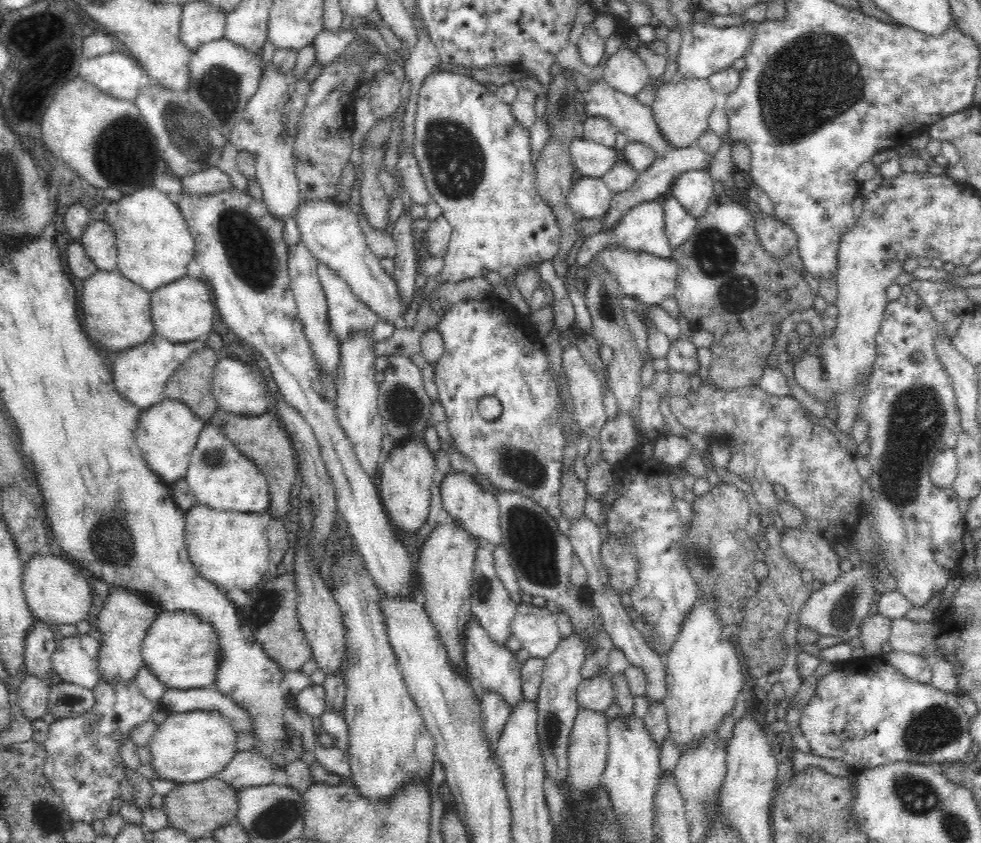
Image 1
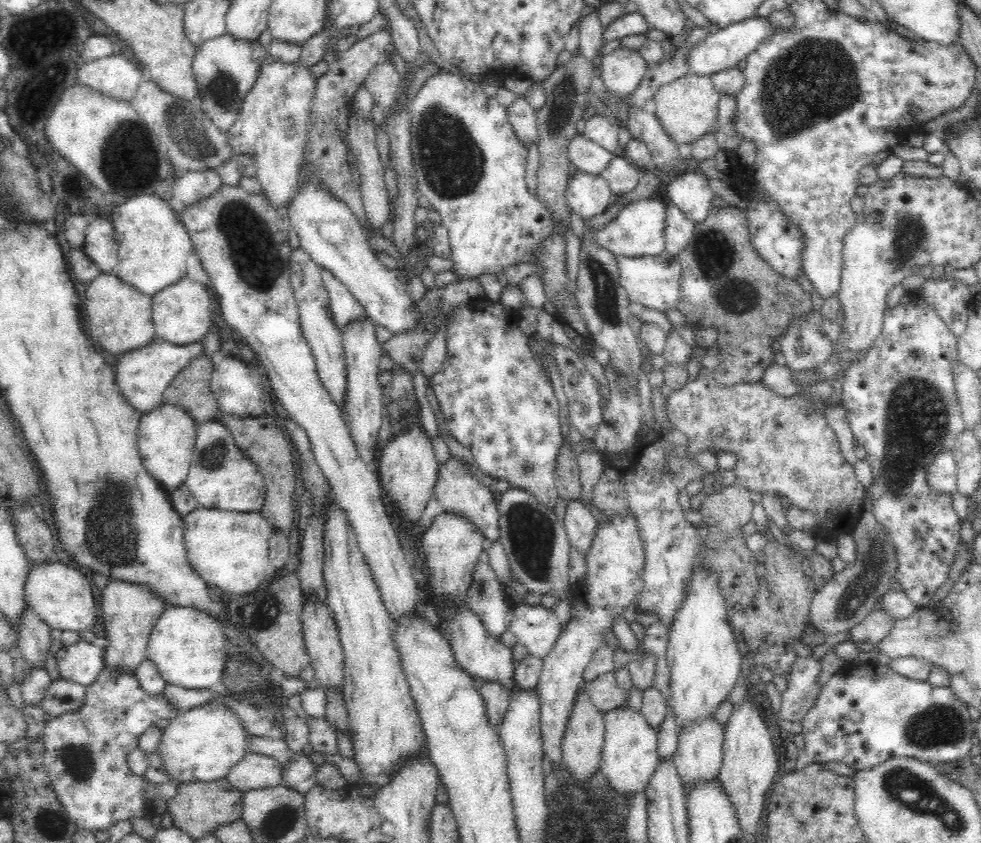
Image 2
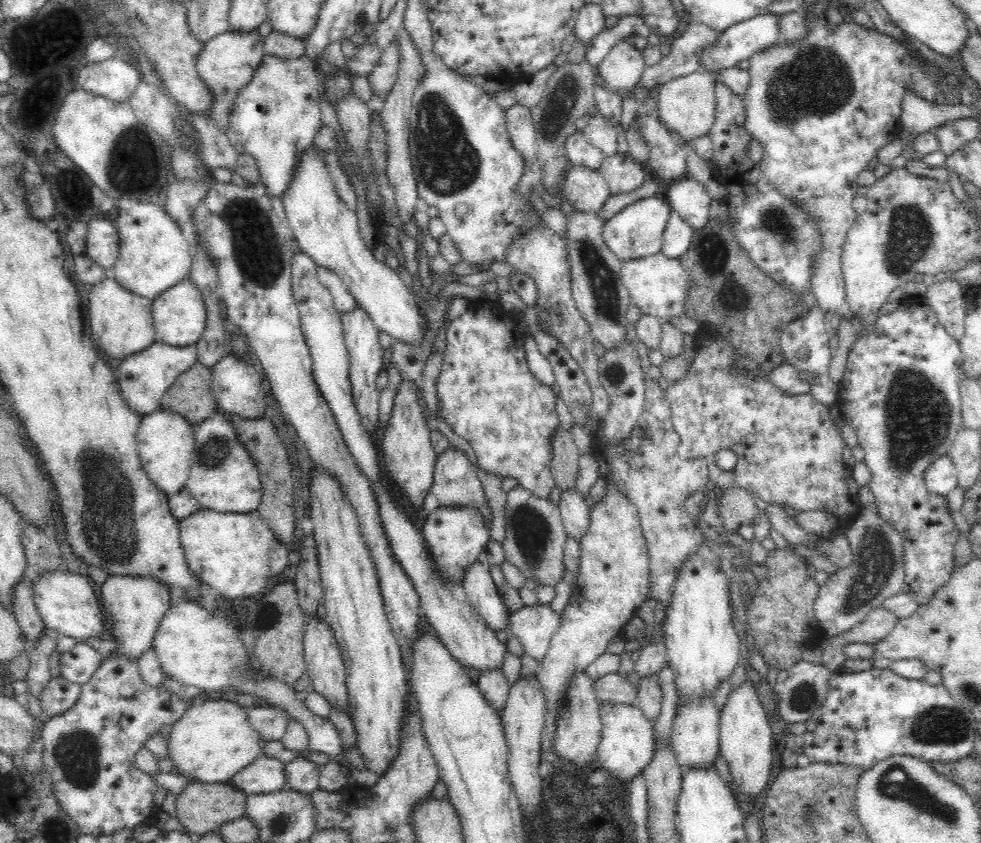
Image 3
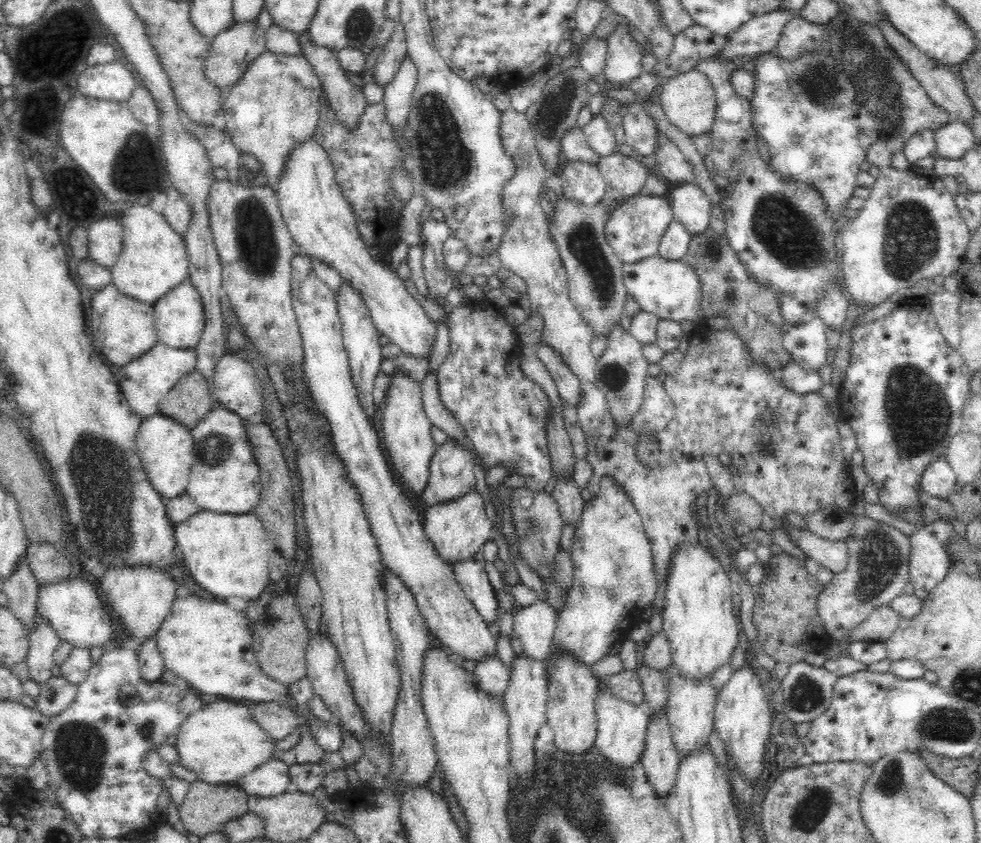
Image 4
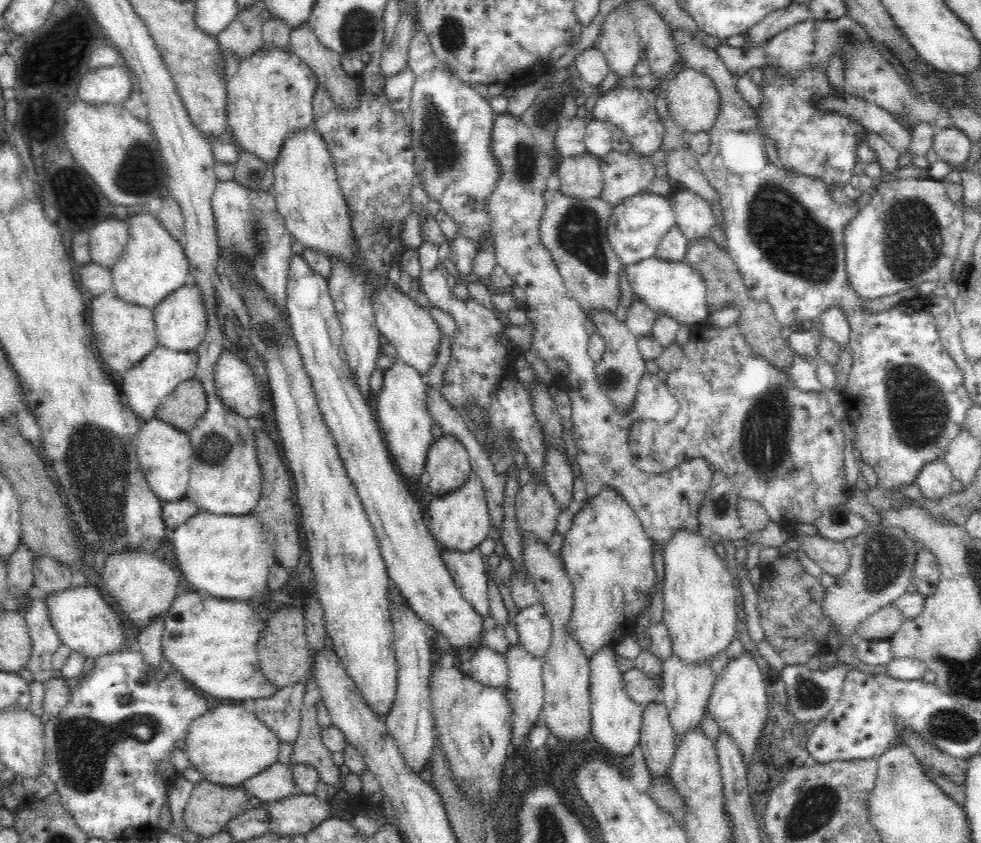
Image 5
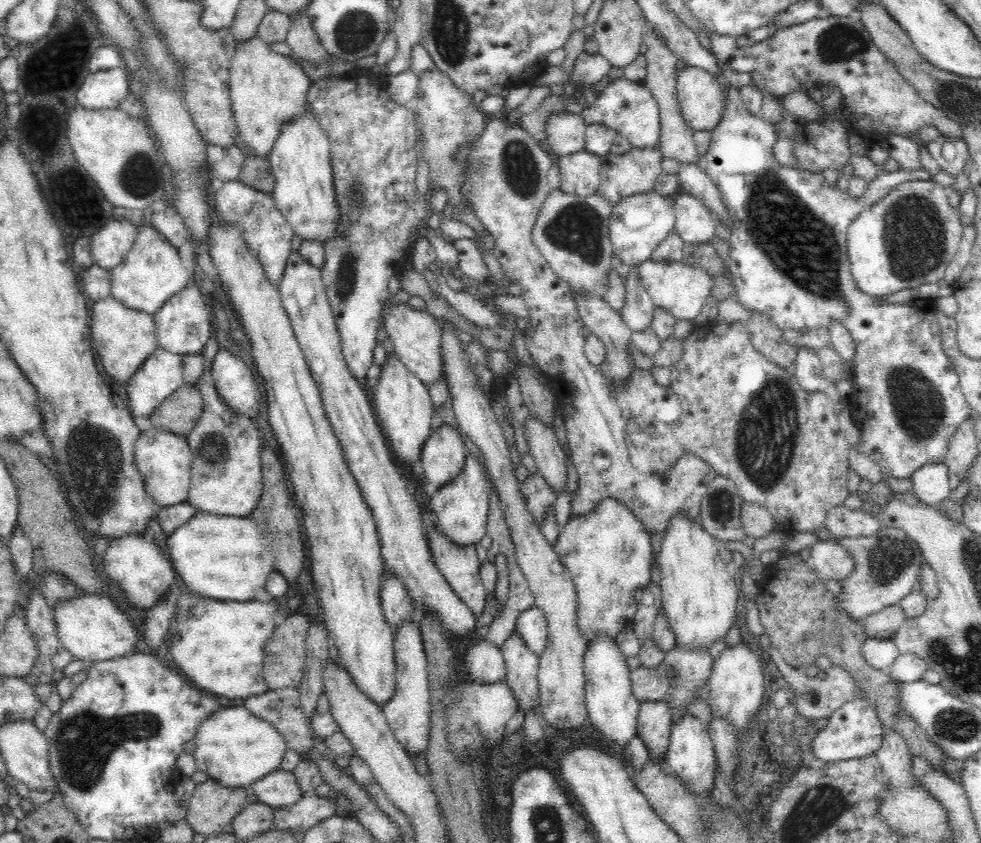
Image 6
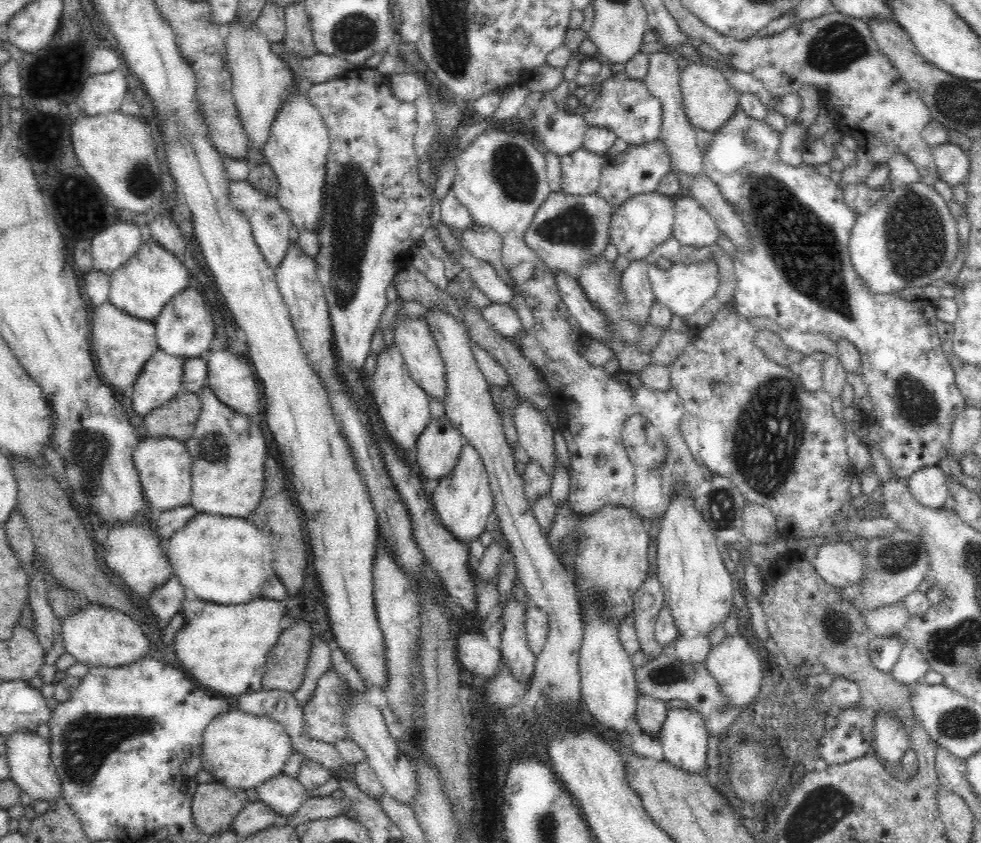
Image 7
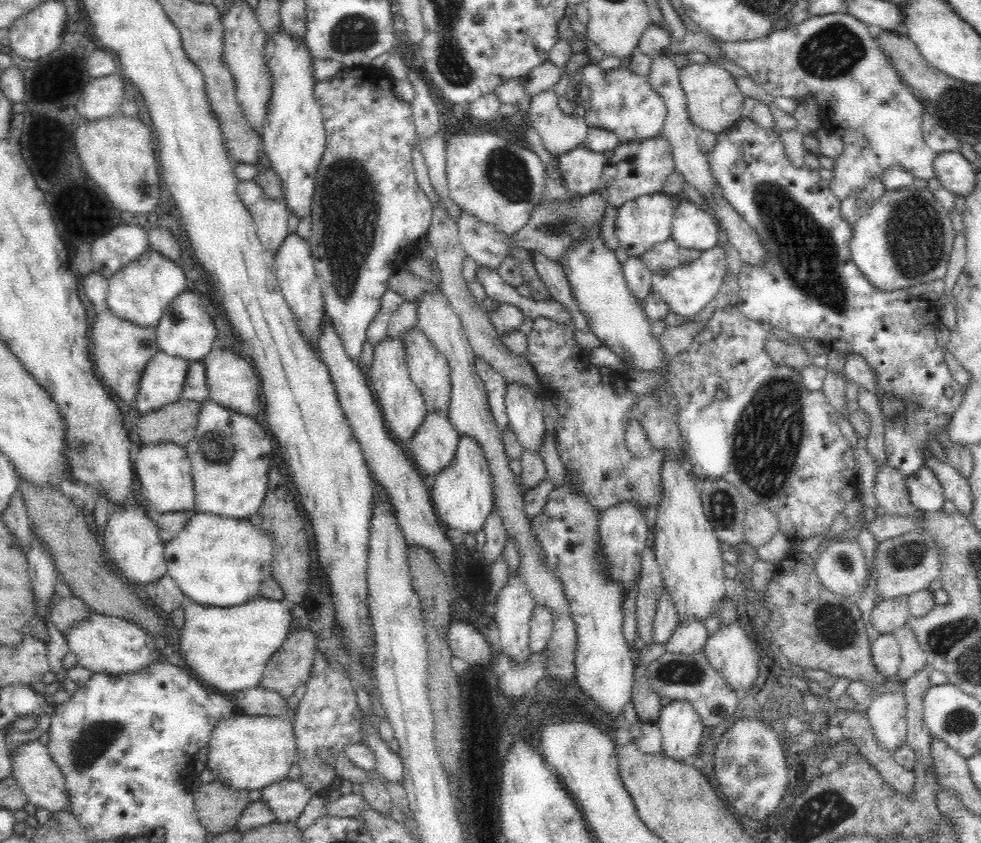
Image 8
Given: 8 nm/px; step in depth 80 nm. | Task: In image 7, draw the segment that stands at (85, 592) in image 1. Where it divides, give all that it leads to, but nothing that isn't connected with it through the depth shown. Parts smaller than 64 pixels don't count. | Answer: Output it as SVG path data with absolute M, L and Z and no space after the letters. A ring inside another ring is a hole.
M90 604L86 612L80 610L68 615L60 623L65 652L89 670L98 666L122 668L148 658L151 648L150 640L142 631L144 625L118 610Z

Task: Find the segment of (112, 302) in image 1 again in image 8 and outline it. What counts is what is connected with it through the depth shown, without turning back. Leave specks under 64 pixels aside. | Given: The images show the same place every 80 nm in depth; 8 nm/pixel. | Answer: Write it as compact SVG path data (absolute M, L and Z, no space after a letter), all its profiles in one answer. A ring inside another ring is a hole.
M106 308L95 316L90 332L89 349L93 364L104 380L103 384L110 386L116 392L116 396L126 404L134 406L142 373L150 359L159 351L155 329L139 327L124 321Z

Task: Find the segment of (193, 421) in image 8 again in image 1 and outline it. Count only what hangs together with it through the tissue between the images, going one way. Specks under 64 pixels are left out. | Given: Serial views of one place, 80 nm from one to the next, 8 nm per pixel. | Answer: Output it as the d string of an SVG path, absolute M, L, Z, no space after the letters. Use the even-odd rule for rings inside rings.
M202 347L192 354L168 379L164 397L186 404L198 418L208 421L218 409L211 391L212 374L218 359L212 348Z

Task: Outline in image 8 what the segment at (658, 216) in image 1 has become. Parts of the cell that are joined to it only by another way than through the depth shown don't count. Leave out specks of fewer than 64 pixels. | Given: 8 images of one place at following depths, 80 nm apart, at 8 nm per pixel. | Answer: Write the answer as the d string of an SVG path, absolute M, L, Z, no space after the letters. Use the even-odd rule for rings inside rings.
M665 193L644 194L617 207L615 233L619 240L619 246L627 250L629 256L640 257L656 243L670 239L675 211L672 199L672 196Z

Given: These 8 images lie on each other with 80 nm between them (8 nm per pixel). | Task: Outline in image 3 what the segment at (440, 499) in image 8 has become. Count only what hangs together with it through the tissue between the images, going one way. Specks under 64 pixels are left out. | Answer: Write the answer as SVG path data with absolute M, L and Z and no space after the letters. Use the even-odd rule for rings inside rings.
M466 504L466 506L440 505L426 515L422 535L444 577L448 577L456 584L462 584L465 571L476 562L482 552L485 552L486 544L490 541L490 526L479 511L479 506L472 508L471 504Z

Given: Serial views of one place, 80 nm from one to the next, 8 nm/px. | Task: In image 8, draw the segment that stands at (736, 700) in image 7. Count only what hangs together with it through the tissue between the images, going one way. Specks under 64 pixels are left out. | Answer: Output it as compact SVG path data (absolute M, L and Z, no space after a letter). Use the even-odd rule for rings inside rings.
M737 620L730 624L720 624L716 632L710 632L703 651L710 661L710 665L724 677L738 695L744 695L754 685L755 679L759 674L759 654L751 638L746 635Z

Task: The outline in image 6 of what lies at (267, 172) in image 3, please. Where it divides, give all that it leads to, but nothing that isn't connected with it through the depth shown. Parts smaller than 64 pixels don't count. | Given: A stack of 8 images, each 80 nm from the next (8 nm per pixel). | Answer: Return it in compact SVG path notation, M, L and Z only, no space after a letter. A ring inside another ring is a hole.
M257 34L245 40L235 40L236 50L230 52L229 60L229 90L231 95L232 111L236 121L237 133L240 138L248 144L251 152L257 157L265 157L268 150L272 150L272 144L280 135L281 127L289 120L302 115L308 108L306 96L310 86L313 84L306 77L302 68L294 60L278 56L269 48L268 42Z

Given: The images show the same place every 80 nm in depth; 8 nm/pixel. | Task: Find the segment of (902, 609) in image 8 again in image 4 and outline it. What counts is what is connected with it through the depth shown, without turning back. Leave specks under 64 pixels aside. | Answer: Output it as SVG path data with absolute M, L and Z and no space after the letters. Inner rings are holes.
M889 605L876 608L864 622L851 630L852 641L885 641L898 628L900 616Z

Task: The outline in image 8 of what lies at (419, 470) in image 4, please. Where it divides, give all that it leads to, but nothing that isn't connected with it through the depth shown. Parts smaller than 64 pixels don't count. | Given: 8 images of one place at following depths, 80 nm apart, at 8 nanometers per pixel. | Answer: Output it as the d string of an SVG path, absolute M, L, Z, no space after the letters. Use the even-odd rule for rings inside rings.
M403 336L380 339L373 345L373 359L370 364L369 387L376 394L376 400L383 414L385 425L398 440L410 441L412 434L416 434L416 428L426 416L426 405L422 399L422 393L409 377L407 365L407 351Z

